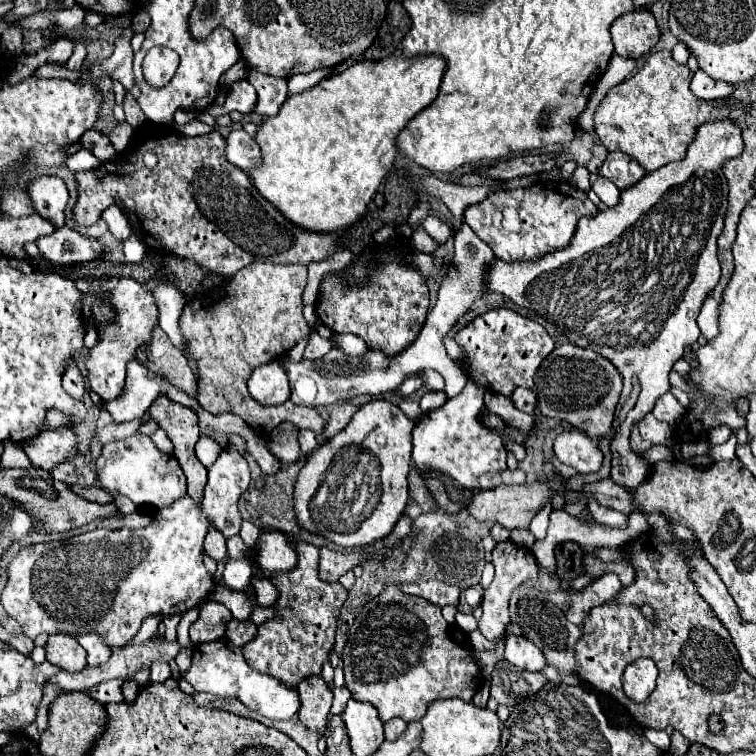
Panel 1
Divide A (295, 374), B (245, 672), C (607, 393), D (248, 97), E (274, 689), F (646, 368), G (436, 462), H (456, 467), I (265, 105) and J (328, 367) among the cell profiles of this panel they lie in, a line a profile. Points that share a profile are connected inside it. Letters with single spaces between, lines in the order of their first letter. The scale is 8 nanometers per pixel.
A J
B E
C
D
F
G H
I

